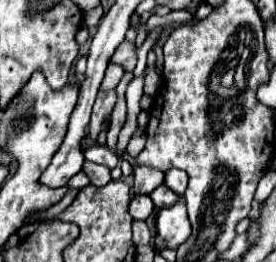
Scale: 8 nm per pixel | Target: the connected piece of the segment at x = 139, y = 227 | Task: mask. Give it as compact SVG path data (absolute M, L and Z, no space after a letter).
M134 221L132 233L134 233L134 243L150 243L152 235L150 235L150 231L148 231L144 221Z

